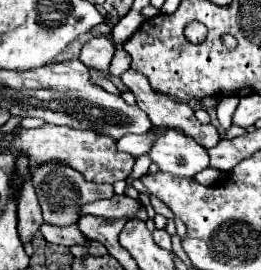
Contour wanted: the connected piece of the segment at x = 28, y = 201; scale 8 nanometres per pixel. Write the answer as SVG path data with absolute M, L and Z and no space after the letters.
M30 177L28 181L20 187L20 195L18 195L18 235L22 239L22 243L28 243L32 241L32 237L36 235L36 231L40 229L42 225L42 211L40 211L40 205L38 205L38 199L36 199L36 193L34 193L34 187L30 183Z

